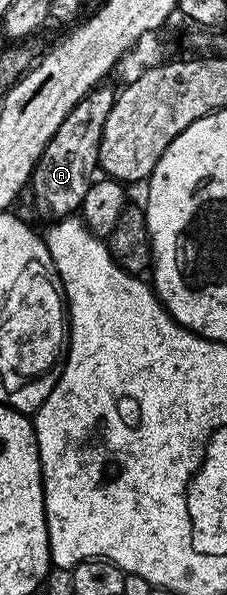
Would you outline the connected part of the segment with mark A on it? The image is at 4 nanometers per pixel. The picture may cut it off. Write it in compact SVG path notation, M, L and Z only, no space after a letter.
M105 87L92 88L74 106L71 114L63 118L63 126L55 130L51 142L47 142L39 162L33 167L31 177L33 204L43 215L53 216L49 218L74 215L80 209L90 183L98 171L97 155L101 145L103 126L107 122L107 114L111 114L111 106L117 100L117 92Z

